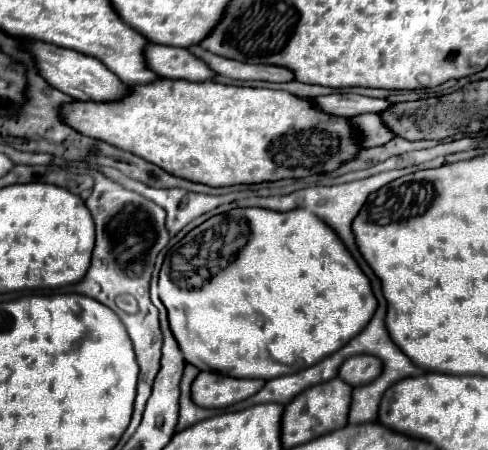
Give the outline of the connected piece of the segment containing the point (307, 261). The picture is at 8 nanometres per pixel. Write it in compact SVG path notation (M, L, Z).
M234 208L226 214L218 214L190 230L178 244L174 244L162 264L160 280L158 280L160 300L168 310L170 330L186 358L186 362L194 364L198 370L212 370L220 374L230 374L234 378L278 378L286 374L296 374L298 370L304 370L306 366L314 366L320 360L328 358L330 354L338 352L342 346L346 346L356 334L360 334L370 318L374 316L374 310L378 308L378 300L372 292L368 276L360 270L358 262L352 258L352 254L346 250L344 242L338 238L338 234L326 226L314 212L306 208L294 208L288 212L276 212L266 208Z

